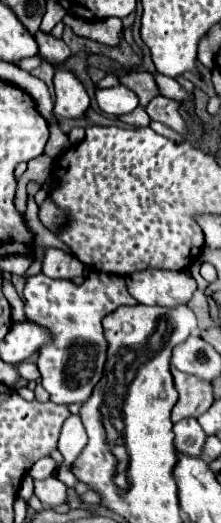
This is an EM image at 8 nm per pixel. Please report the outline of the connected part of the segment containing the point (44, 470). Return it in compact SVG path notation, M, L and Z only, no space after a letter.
M48 456L48 458L40 458L40 460L32 466L30 476L32 476L34 480L42 480L42 478L46 478L46 476L52 476L52 472L54 472L54 460Z

